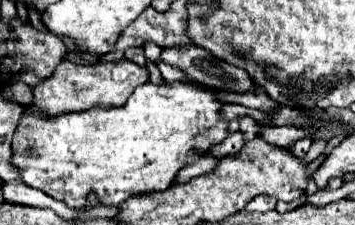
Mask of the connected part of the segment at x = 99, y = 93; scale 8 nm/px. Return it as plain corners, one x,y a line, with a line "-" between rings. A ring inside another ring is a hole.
63,60
55,74
45,80
43,84
39,84
37,88
33,88
35,94
35,102
49,102
45,108
35,108
29,106
27,110
41,110
49,116
53,114
69,114
69,112
81,112
81,110
89,110
93,106
101,106
101,108
115,108
127,102
127,98
131,96
131,92
145,84
149,80
149,72
143,66
137,66
131,60
119,60
119,62
103,62
101,66
83,66
83,64
73,64
69,60

